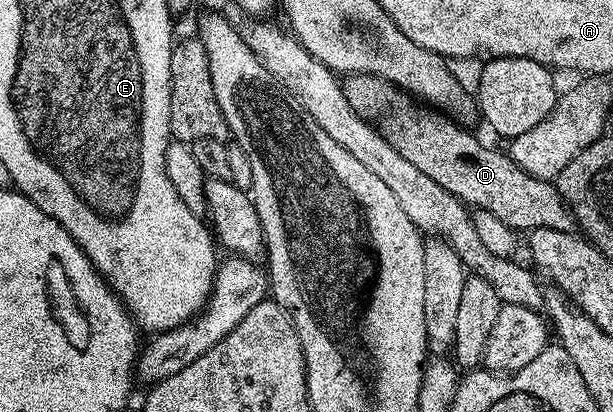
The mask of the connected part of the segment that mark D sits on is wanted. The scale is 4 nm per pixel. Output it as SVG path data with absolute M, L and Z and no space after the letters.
M349 75L342 80L342 85L345 101L349 101L359 118L377 125L394 151L401 153L405 161L417 165L425 177L433 177L441 189L455 195L468 208L488 210L519 233L530 233L536 227L569 232L576 230L575 214L567 208L554 182L527 174L502 150L490 151L458 122L450 118L439 120L418 111L407 99L387 103L393 92L392 84L378 79L376 75Z

